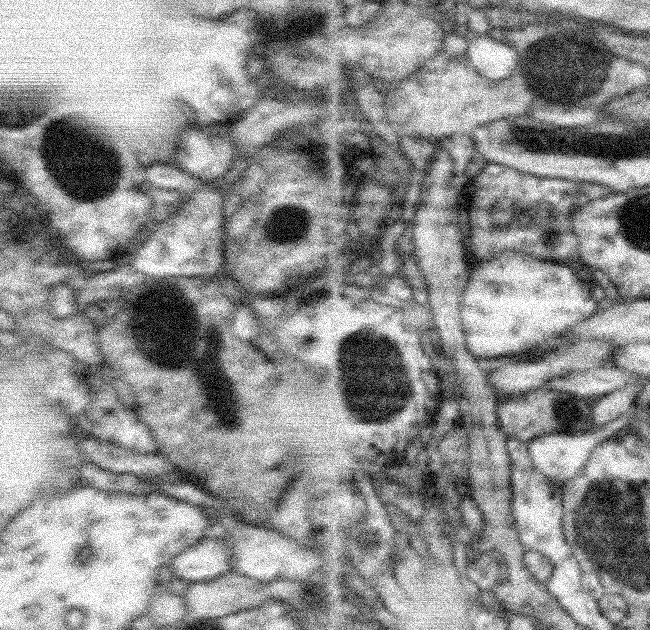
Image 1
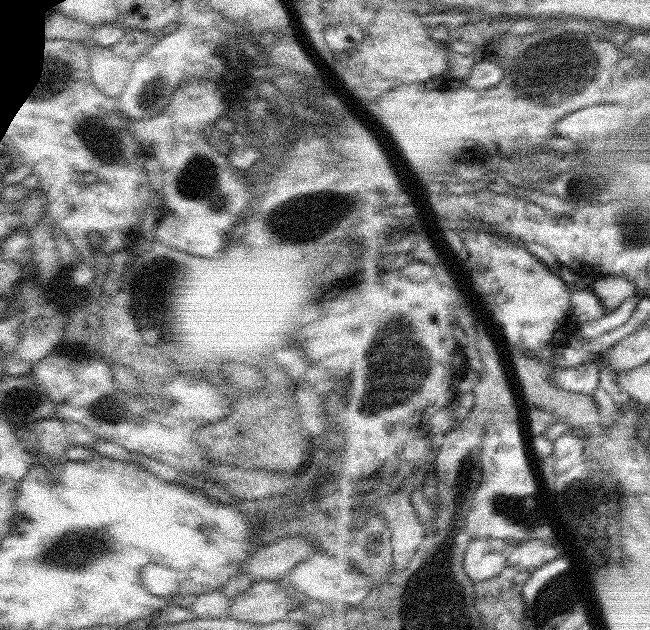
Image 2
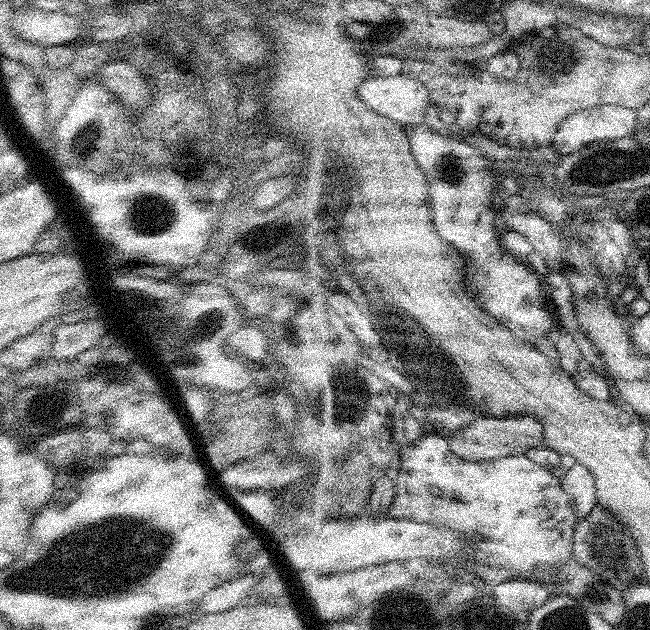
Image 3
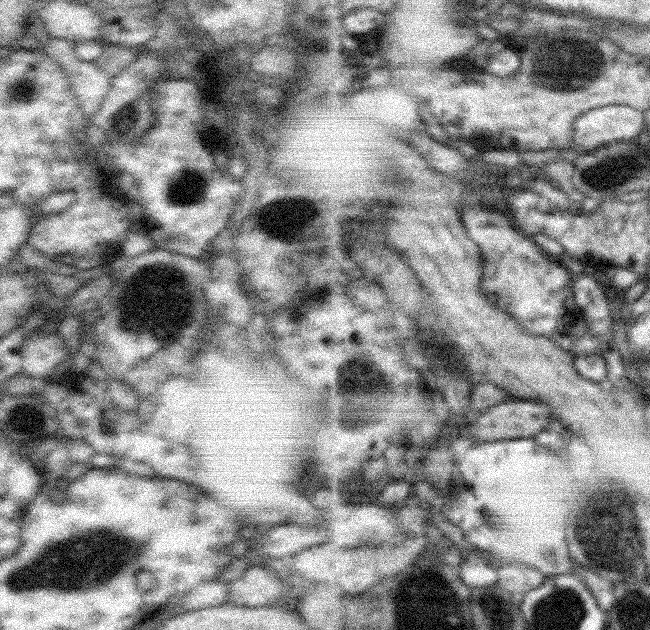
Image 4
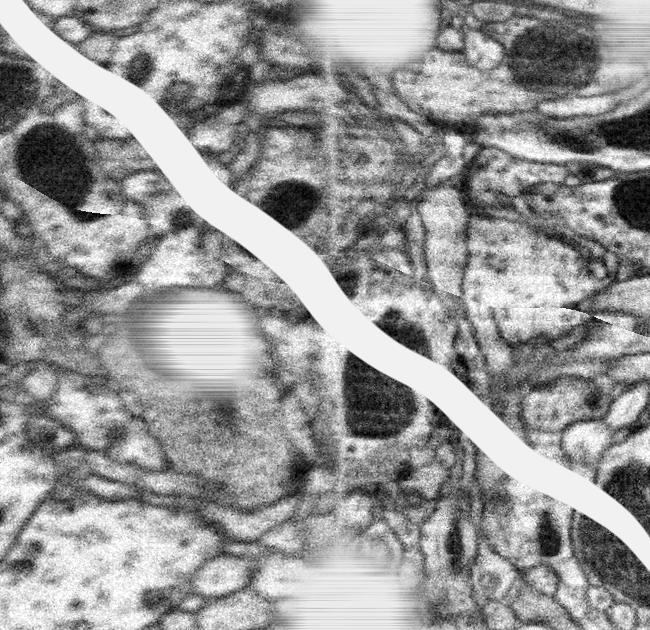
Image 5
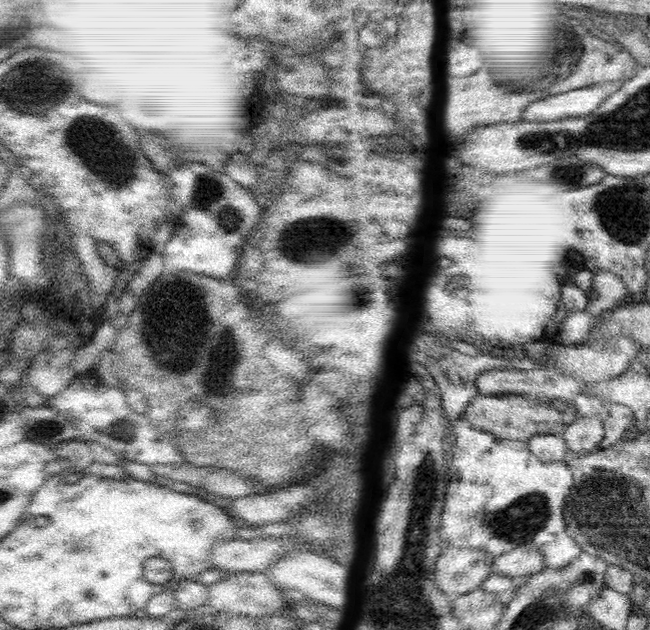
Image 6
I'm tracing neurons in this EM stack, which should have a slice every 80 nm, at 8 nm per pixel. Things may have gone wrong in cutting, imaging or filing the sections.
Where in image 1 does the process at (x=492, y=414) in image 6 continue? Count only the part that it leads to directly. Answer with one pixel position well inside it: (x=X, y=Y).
(x=526, y=418)

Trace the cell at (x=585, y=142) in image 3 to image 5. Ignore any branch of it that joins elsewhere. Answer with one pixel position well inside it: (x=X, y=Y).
(x=569, y=108)

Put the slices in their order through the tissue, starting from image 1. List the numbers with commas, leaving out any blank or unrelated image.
1, 5, 6, 2, 4, 3

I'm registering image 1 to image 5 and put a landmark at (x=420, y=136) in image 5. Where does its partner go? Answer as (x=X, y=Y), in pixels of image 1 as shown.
(x=424, y=152)

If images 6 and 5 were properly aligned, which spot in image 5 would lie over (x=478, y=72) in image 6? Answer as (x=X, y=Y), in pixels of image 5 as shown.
(x=501, y=65)

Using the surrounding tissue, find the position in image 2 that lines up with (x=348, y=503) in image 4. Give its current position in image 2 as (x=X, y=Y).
(x=357, y=506)

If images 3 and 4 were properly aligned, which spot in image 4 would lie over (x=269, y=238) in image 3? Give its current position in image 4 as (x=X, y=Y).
(x=288, y=215)

